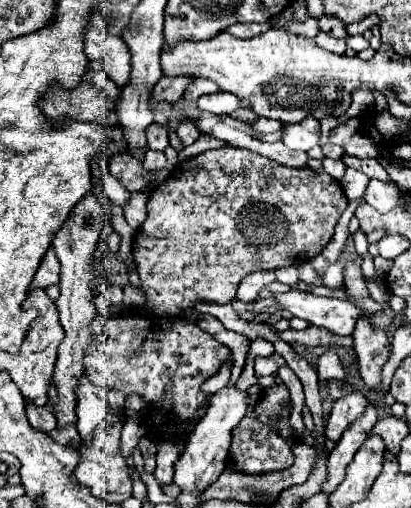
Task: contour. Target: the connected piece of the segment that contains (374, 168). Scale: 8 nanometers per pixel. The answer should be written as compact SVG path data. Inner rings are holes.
M365 159L365 175L371 179L379 179L379 181L391 181L389 173L377 159Z

